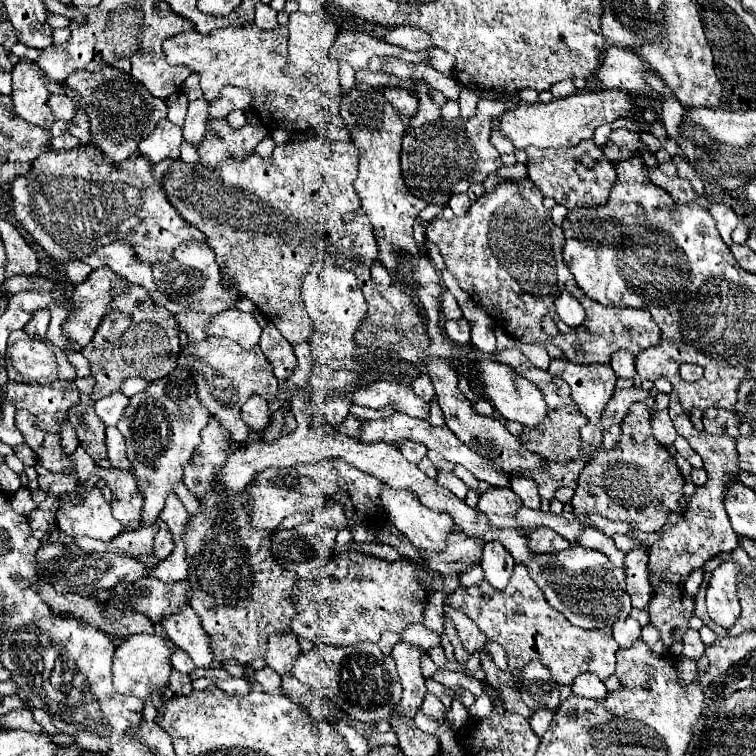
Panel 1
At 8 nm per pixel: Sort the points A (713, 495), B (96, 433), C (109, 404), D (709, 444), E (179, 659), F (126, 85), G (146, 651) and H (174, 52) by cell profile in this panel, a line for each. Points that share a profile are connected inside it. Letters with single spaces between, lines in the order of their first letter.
A D
B
C
E
F
G
H

